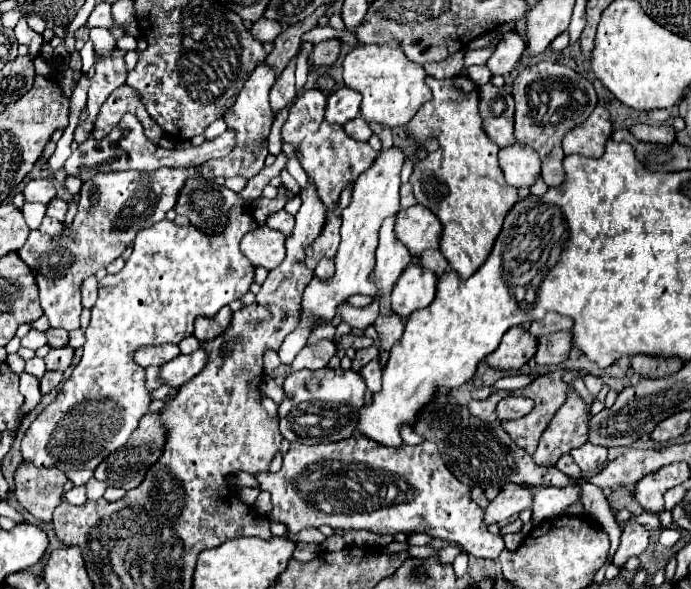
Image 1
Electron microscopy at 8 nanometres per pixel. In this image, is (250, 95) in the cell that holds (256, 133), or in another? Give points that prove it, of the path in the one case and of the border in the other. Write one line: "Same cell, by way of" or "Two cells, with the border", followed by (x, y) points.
Same cell, by way of (255, 114)

